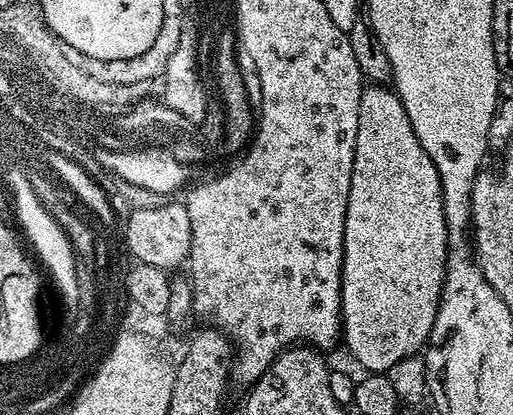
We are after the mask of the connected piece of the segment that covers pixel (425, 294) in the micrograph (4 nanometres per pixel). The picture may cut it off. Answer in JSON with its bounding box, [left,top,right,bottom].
[341,84,449,374]

